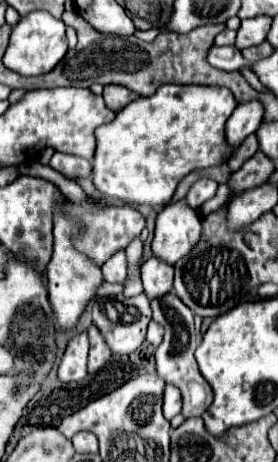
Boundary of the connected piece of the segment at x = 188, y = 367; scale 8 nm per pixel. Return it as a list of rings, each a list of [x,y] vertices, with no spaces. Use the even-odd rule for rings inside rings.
[[[170,291],[158,299],[150,301],[152,307],[152,319],[158,325],[164,325],[164,343],[156,349],[156,369],[158,373],[172,385],[176,385],[182,391],[182,399],[184,399],[184,407],[182,407],[182,415],[186,419],[190,417],[200,417],[208,411],[210,403],[212,403],[212,389],[208,385],[208,381],[200,375],[196,359],[194,359],[194,351],[198,347],[196,343],[196,331],[194,331],[194,313]],[[206,397],[208,397],[208,405],[206,405]]]

